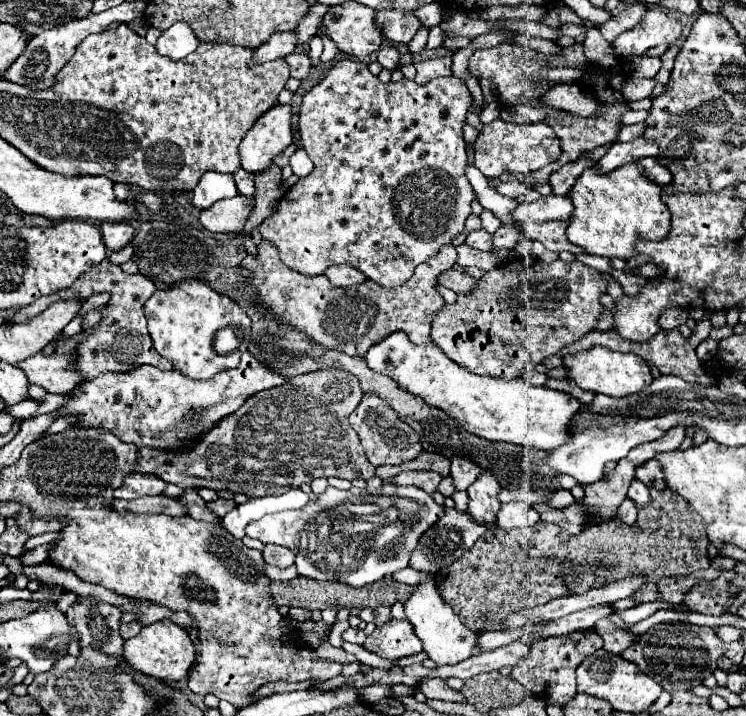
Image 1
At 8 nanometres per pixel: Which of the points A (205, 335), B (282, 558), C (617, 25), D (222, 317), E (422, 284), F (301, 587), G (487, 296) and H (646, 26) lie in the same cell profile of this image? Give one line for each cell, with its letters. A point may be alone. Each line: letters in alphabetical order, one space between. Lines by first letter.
A D
B
C
E
F
G
H

